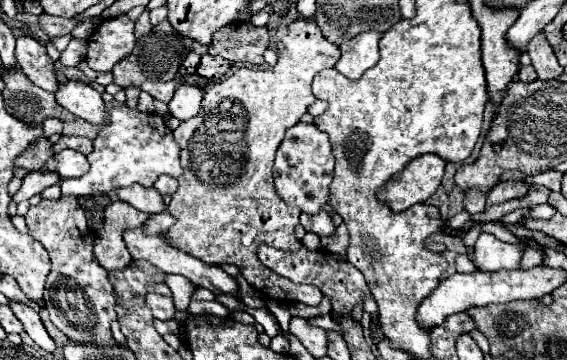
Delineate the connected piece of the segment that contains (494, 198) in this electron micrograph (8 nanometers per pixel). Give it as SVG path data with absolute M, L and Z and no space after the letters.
M504 180L498 182L492 190L486 194L486 206L494 206L500 202L506 202L510 198L522 198L528 192L528 184L518 182L518 180Z

